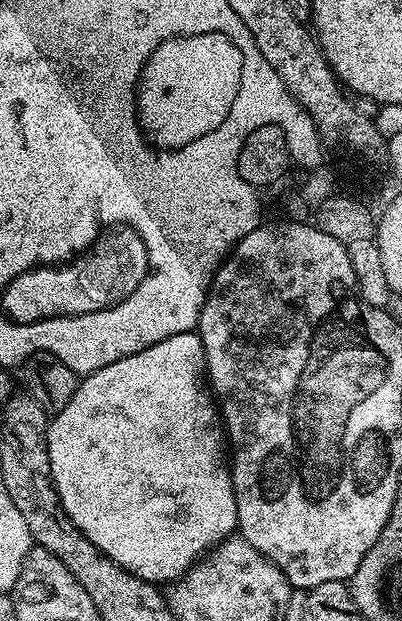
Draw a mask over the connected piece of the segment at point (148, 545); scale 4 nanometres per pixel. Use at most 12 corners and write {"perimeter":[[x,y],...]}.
{"perimeter":[[196,330],[50,418],[65,516],[172,585],[238,530]]}

